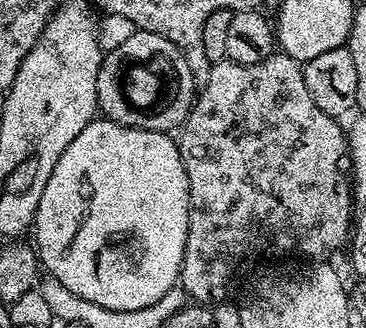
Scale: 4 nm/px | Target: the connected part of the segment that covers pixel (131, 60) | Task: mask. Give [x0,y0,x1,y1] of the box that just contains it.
[97,29,197,133]

